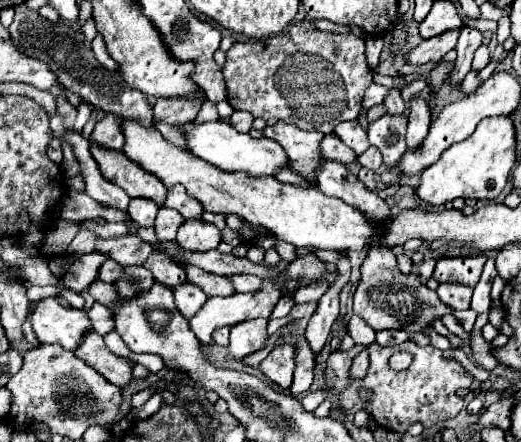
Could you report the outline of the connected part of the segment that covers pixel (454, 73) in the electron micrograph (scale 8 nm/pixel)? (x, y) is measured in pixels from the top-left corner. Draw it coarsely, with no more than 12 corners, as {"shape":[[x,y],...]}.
{"shape":[[463,26],[457,62],[449,74],[457,86],[471,70],[473,52],[483,42],[483,32]]}

